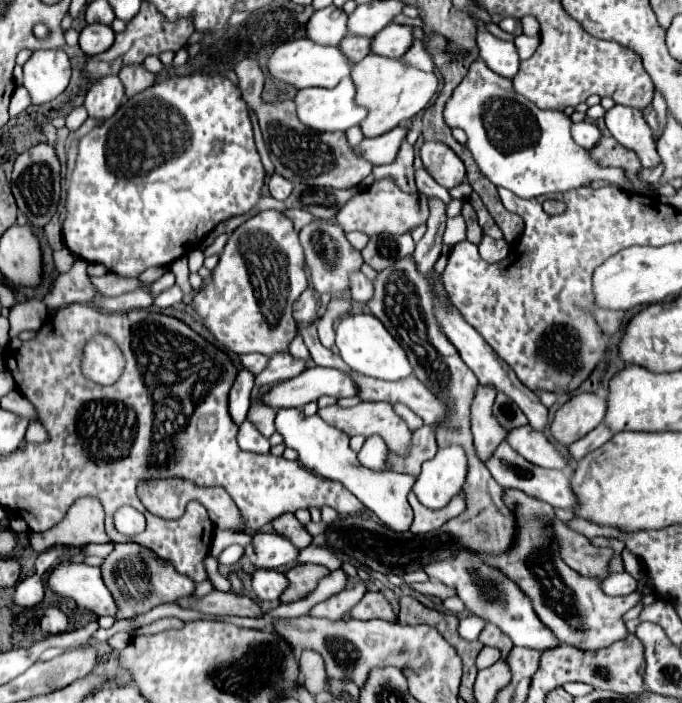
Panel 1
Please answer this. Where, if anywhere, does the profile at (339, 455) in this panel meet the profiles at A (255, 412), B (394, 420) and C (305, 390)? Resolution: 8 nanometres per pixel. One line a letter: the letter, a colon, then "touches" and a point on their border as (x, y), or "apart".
A: touches (275, 421)
B: touches (333, 425)
C: touches (290, 407)

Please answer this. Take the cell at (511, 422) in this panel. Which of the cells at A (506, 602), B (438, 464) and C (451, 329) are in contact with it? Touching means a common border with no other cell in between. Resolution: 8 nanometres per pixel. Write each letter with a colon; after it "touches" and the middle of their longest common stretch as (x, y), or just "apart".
A: apart
B: apart
C: touches (516, 404)

